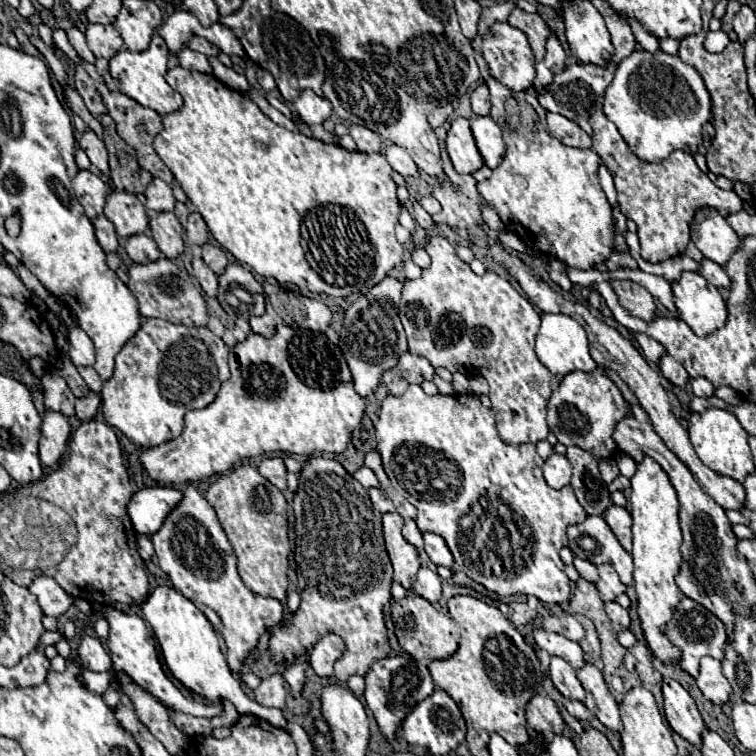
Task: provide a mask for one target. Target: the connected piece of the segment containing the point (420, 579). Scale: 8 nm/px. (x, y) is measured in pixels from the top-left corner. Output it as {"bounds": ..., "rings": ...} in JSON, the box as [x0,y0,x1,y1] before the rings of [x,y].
{"bounds":[411,567,441,605],"rings":[[[421,567],[417,573],[417,581],[411,587],[411,593],[437,605],[437,601],[441,597],[441,577],[435,571],[431,571],[429,567]]]}

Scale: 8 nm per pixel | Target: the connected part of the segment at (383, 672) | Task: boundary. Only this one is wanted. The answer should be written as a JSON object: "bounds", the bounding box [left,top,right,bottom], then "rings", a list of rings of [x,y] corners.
{"bounds":[365,657,433,741],"rings":[[[385,657],[371,665],[369,673],[365,675],[365,701],[371,713],[375,715],[375,721],[387,741],[393,741],[397,731],[401,729],[403,719],[407,713],[421,703],[425,697],[433,693],[433,679],[429,675],[429,669],[425,663],[417,663],[409,657]]]}

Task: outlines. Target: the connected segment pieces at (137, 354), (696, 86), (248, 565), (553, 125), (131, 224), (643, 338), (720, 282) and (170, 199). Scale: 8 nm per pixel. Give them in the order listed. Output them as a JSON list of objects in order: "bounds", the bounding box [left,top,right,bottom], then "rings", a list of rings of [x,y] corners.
[{"bounds":[101,319,229,447],"rings":[[[143,319],[141,329],[115,355],[113,377],[103,383],[101,397],[107,423],[117,427],[131,443],[141,447],[155,447],[177,439],[185,427],[185,413],[189,409],[207,407],[215,399],[221,383],[229,379],[227,355],[229,347],[207,327],[185,327],[165,319]]]},{"bounds":[603,49,711,163],"rings":[[[635,49],[617,65],[615,77],[605,91],[603,113],[617,125],[629,149],[641,161],[661,163],[677,149],[697,151],[703,125],[711,121],[711,97],[699,73],[677,55]]]},{"bounds":[205,465,289,601],"rings":[[[237,465],[209,485],[205,499],[215,509],[229,543],[239,559],[239,573],[243,583],[259,593],[285,601],[287,597],[287,567],[289,567],[289,537],[287,537],[287,501],[283,493],[271,485],[251,465]]]},{"bounds":[547,113,591,147],"rings":[[[547,113],[547,125],[549,125],[549,133],[557,137],[563,145],[591,147],[591,137],[575,121],[557,113]]]},{"bounds":[105,191,149,237],"rings":[[[113,191],[107,197],[105,217],[115,225],[119,237],[131,237],[149,229],[149,219],[141,201],[127,191]]]},{"bounds":[635,333,665,363],"rings":[[[635,333],[635,339],[643,351],[643,357],[649,361],[649,363],[659,363],[661,355],[665,353],[663,347],[659,347],[659,343],[655,343],[655,339],[651,339],[649,335],[643,335],[643,333]]]},{"bounds":[697,259,731,289],"rings":[[[709,259],[701,261],[701,267],[699,267],[697,273],[701,273],[715,287],[725,287],[725,289],[731,287],[731,279],[727,277],[725,269],[721,265],[717,265],[717,263],[711,263]]]},{"bounds":[145,177,175,211],"rings":[[[157,177],[147,185],[145,197],[147,197],[147,203],[145,203],[147,209],[153,209],[153,211],[174,210],[175,197],[171,185],[157,179]]]}]

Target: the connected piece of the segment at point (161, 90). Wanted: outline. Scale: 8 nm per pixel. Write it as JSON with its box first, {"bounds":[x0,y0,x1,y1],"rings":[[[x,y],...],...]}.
{"bounds":[109,33,183,115],"rings":[[[155,33],[151,37],[151,45],[145,51],[133,53],[133,51],[119,51],[115,57],[109,59],[109,73],[117,83],[117,89],[121,93],[125,93],[127,97],[135,99],[137,103],[141,103],[143,107],[149,107],[153,111],[157,111],[159,115],[167,115],[177,111],[183,105],[183,99],[177,91],[173,91],[169,87],[169,83],[165,81],[165,73],[167,73],[167,63],[169,63],[169,51],[167,45],[163,43],[163,39]]]}

